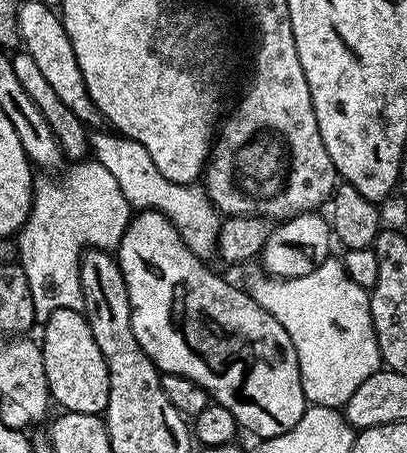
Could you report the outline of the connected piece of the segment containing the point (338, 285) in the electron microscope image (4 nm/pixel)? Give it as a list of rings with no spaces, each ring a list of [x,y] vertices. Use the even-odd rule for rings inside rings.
[[[328,258],[317,270],[288,280],[256,270],[248,274],[245,291],[285,326],[285,334],[289,334],[289,342],[297,350],[297,366],[308,405],[342,409],[353,398],[357,386],[380,371],[370,291],[349,278],[342,259]]]

